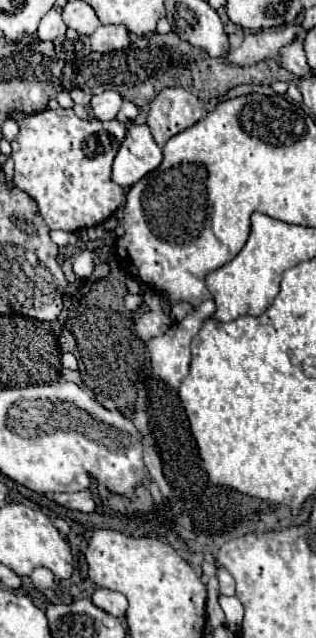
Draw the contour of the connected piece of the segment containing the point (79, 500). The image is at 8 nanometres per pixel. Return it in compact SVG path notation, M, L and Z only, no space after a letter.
M80 490L80 492L72 492L72 494L54 494L54 502L58 502L64 508L80 510L80 512L96 510L96 502L94 502L90 490Z

